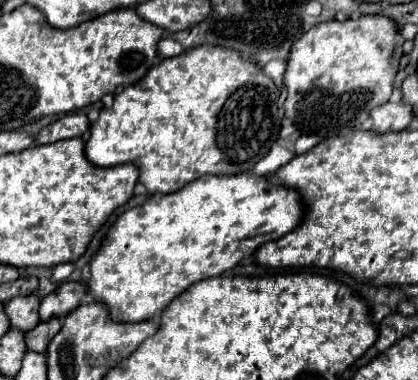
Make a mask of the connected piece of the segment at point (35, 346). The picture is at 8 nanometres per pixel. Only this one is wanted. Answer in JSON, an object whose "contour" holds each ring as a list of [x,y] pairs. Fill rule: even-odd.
{"contour":[[[53,318],[37,324],[33,330],[25,334],[27,348],[33,352],[45,352],[45,348],[49,346],[49,340],[59,332],[59,328],[61,328],[61,318]]]}

